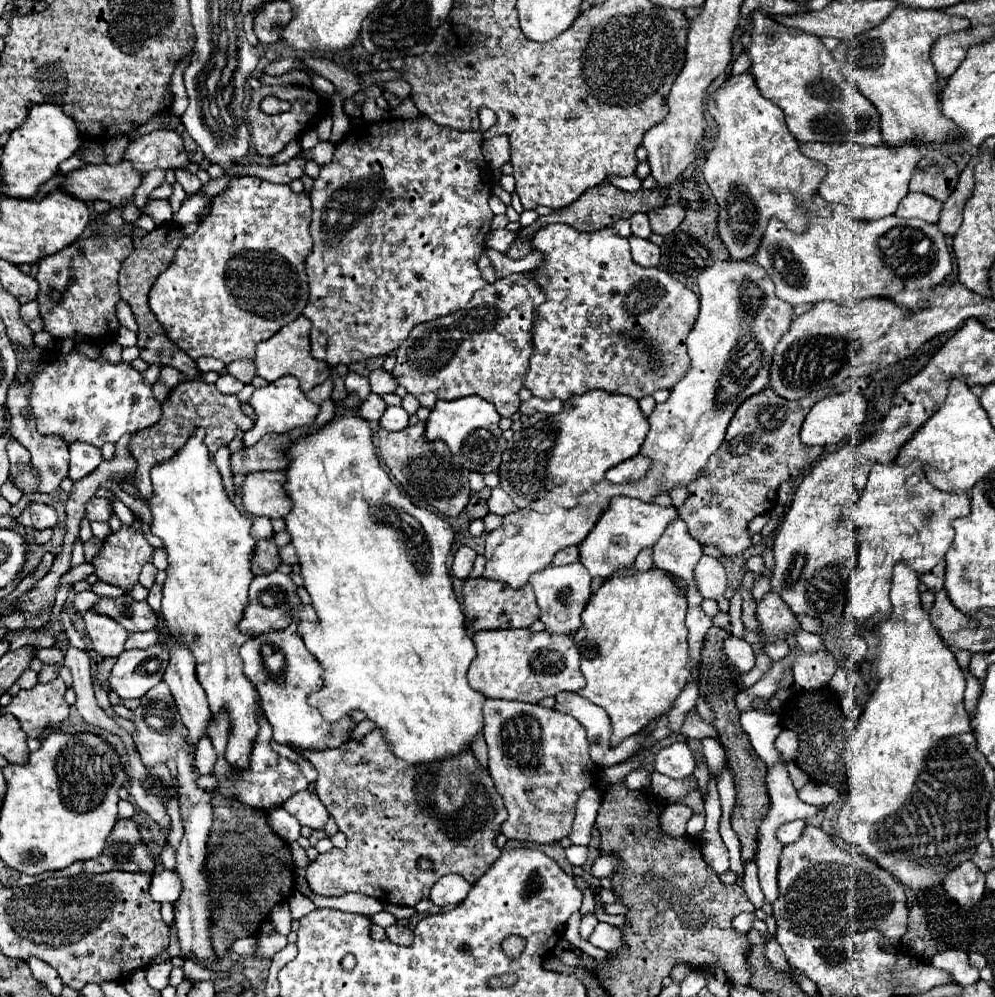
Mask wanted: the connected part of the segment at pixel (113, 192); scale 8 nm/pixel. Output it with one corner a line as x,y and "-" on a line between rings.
121,160
115,166
109,164
87,164
67,174
63,190
79,200
107,200
111,206
123,206
133,202
133,194
139,188
143,174

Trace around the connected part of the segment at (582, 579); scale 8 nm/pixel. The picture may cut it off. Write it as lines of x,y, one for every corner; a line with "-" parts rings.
581,562
567,564
567,566
549,566
541,572
535,572
531,576
529,584
535,590
537,606
541,610
539,620
545,624
545,632
575,634
575,630
579,630
579,626
583,626
581,612
583,612
585,602
591,596
591,574

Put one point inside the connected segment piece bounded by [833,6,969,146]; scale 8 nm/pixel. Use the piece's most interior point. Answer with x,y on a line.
904,92

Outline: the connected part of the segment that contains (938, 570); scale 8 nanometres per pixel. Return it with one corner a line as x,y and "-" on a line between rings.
939,562
939,566
935,566
929,574
921,576
921,582
929,588
939,592
945,586
945,562

